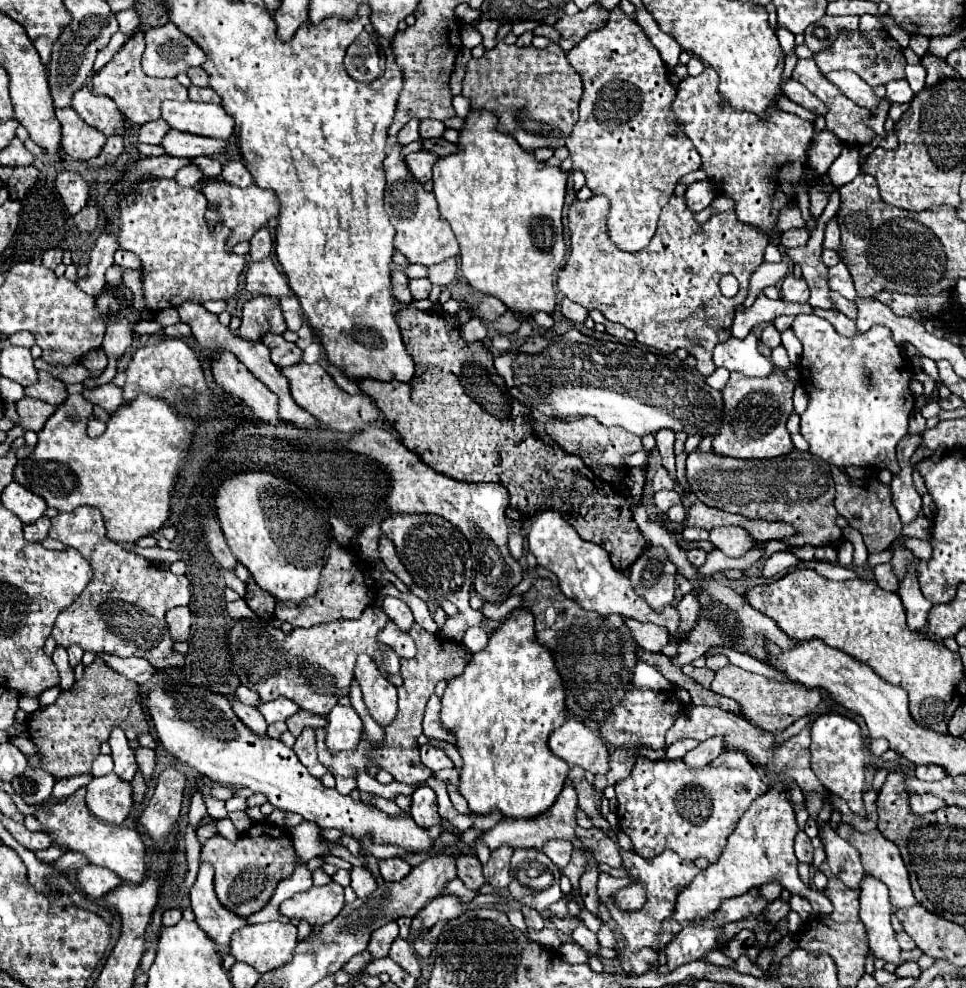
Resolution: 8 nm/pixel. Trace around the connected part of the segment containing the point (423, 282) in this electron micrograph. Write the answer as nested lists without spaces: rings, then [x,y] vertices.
[[[411,279],[409,289],[411,289],[413,299],[425,299],[425,297],[429,297],[431,283],[429,283],[429,279]]]

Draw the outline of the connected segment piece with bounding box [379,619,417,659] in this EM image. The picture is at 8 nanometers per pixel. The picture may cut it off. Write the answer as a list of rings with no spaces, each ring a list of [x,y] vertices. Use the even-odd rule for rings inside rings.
[[[389,619],[389,623],[385,625],[385,629],[379,633],[379,643],[387,645],[387,647],[393,649],[399,657],[405,657],[405,659],[411,659],[411,657],[417,653],[415,645],[413,645],[413,639],[411,639],[407,633],[399,631],[399,627],[397,627],[391,619]]]

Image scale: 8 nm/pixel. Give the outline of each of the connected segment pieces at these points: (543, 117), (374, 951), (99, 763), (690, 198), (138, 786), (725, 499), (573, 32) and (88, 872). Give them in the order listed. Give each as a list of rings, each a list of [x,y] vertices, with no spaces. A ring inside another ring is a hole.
[[[499,41],[493,49],[485,51],[481,59],[469,59],[463,79],[463,95],[469,97],[473,109],[487,109],[499,117],[499,131],[511,133],[519,145],[527,151],[539,147],[563,147],[579,119],[579,99],[583,87],[581,77],[575,73],[565,57],[565,51],[557,43],[549,43],[545,49],[517,47]],[[519,115],[539,123],[537,133],[525,131],[517,121]]]
[[[390,921],[379,929],[375,930],[371,941],[369,941],[369,953],[373,959],[379,957],[387,957],[389,953],[389,945],[395,941],[395,937],[399,935],[399,927],[396,921]]]
[[[99,755],[95,761],[93,761],[93,775],[105,775],[105,773],[111,773],[113,771],[113,759],[109,755]]]
[[[705,179],[705,181],[697,181],[693,185],[687,187],[687,193],[685,193],[685,199],[687,199],[687,205],[693,213],[699,213],[703,211],[705,207],[711,205],[711,201],[719,195],[719,189],[717,185],[711,181],[711,179]]]
[[[141,771],[135,775],[135,779],[131,781],[131,787],[133,787],[133,801],[135,803],[143,803],[145,799],[145,793],[147,793],[147,785],[145,785],[145,779],[141,777]]]
[[[691,451],[687,455],[689,491],[705,505],[717,507],[743,517],[761,517],[767,521],[785,521],[797,529],[797,535],[785,539],[789,545],[829,545],[841,539],[835,525],[835,485],[825,461],[809,451],[793,451],[775,459],[741,461],[717,455],[713,451]]]
[[[593,3],[589,9],[579,11],[579,13],[573,15],[573,17],[563,15],[563,17],[555,23],[555,27],[561,31],[561,37],[563,37],[563,39],[569,39],[569,41],[573,41],[573,43],[579,43],[587,33],[605,27],[607,17],[609,17],[609,11],[605,11],[601,5]]]
[[[87,865],[77,871],[77,883],[85,895],[99,899],[99,897],[105,897],[105,893],[111,893],[113,889],[117,889],[123,883],[123,879],[105,867]]]

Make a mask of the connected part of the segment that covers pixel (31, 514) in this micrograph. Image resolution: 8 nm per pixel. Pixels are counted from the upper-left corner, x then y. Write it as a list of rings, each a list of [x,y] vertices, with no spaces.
[[[15,481],[11,485],[7,485],[5,491],[1,493],[1,503],[11,513],[15,513],[23,525],[35,523],[47,509],[47,503],[41,497],[29,493],[29,489],[17,485]]]

